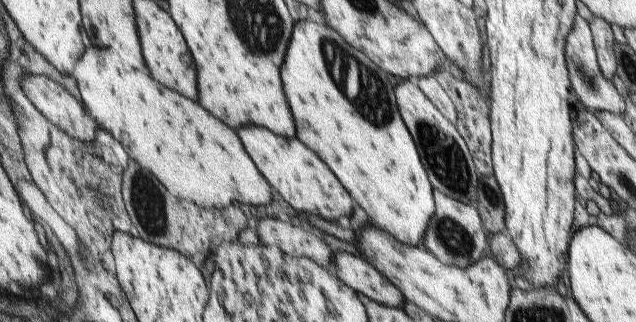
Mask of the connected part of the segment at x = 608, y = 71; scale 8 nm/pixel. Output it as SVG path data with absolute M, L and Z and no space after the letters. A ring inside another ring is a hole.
M593 16L590 21L592 33L594 33L594 42L598 50L599 65L602 67L603 74L608 81L613 81L617 74L617 59L615 56L615 40L612 34L612 28L606 19Z

